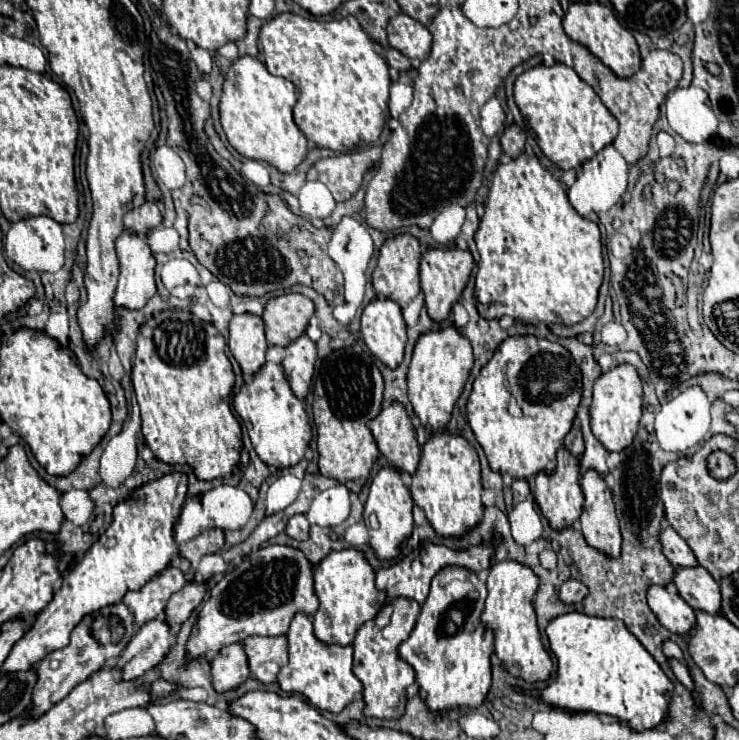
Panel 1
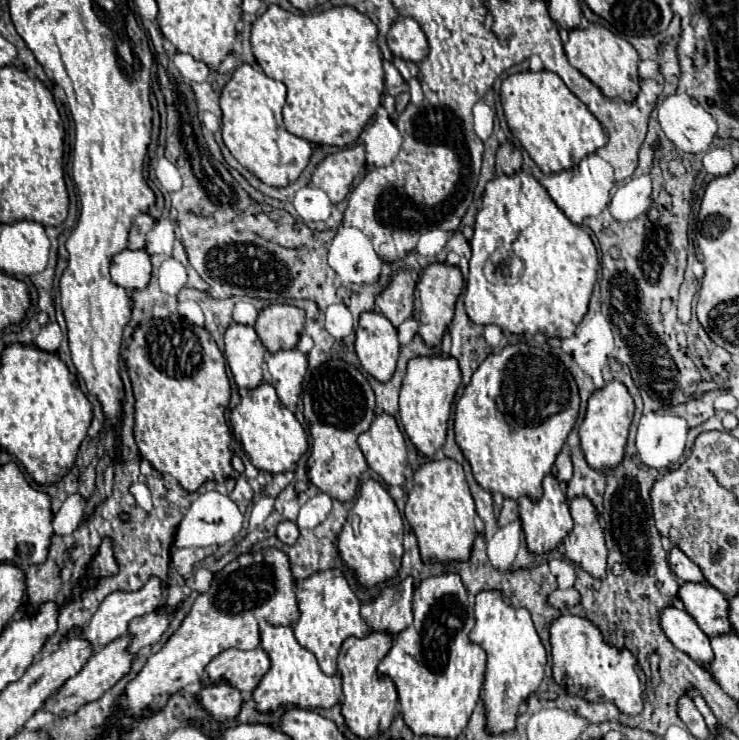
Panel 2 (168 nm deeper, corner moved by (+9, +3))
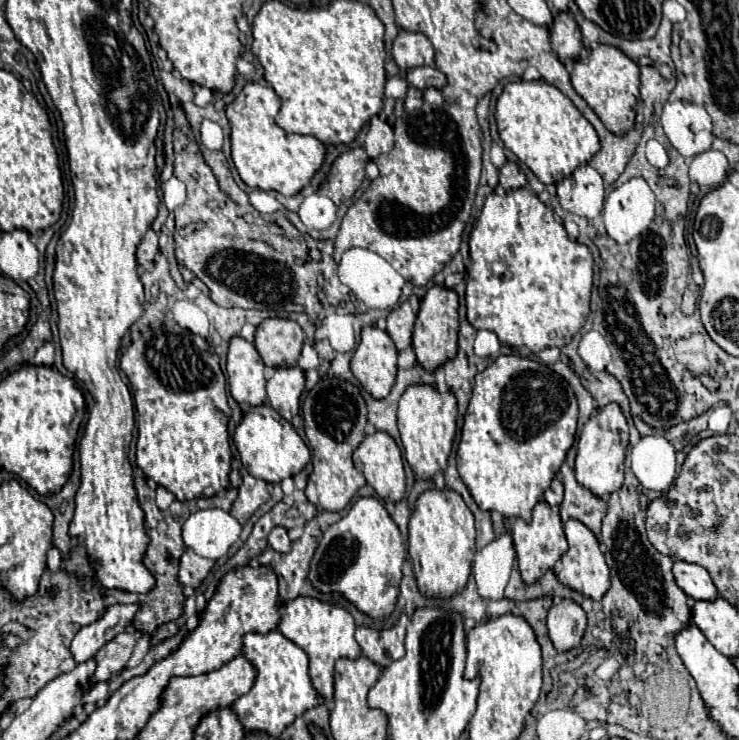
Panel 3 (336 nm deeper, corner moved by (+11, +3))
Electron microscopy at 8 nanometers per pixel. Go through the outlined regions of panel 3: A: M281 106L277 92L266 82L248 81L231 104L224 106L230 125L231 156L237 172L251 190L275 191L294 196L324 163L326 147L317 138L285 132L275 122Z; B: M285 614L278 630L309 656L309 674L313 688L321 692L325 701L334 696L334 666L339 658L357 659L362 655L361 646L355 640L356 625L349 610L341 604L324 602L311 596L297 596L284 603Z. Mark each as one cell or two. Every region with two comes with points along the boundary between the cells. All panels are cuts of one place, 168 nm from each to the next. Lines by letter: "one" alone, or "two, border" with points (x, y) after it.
A: one
B: one

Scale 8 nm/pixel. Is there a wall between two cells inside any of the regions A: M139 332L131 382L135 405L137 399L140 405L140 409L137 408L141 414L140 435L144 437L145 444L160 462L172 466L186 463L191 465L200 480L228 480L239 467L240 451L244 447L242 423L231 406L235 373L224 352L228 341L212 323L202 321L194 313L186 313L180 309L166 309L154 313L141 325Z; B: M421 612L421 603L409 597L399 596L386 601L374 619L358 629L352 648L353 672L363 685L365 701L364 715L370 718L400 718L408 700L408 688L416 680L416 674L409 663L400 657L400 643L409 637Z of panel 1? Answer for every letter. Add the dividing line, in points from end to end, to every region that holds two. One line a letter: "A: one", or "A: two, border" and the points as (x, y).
A: one
B: one

